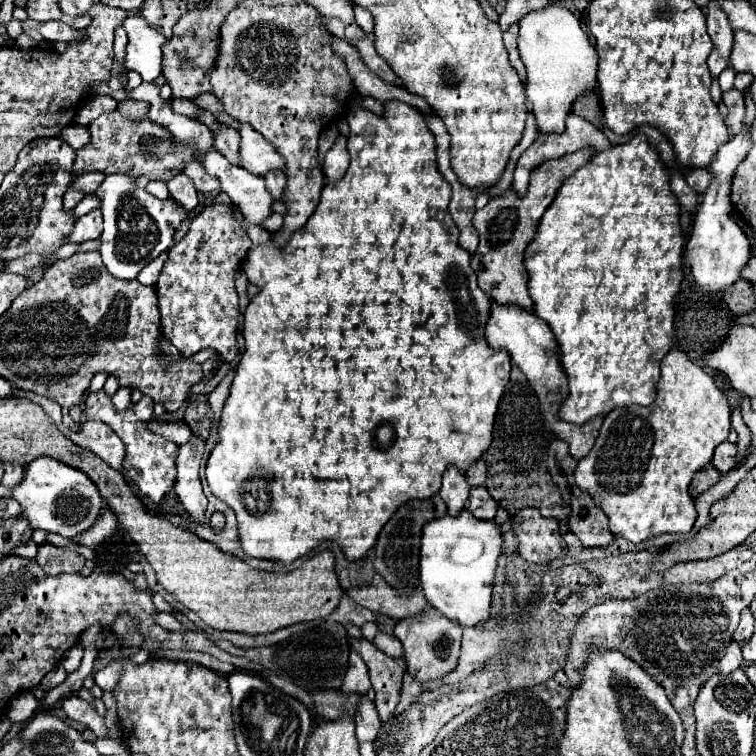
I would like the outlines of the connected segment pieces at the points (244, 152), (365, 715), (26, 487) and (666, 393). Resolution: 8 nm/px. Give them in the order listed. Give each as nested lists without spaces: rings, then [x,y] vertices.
[[[241,125],[239,133],[241,133],[241,167],[261,177],[275,169],[283,171],[285,159],[253,127]]]
[[[367,697],[363,699],[363,703],[357,709],[355,725],[357,725],[357,739],[359,739],[361,745],[367,743],[367,741],[373,741],[377,737],[377,733],[379,733],[381,721],[379,721],[379,715],[375,711],[373,701],[369,701]]]
[[[39,457],[25,469],[25,479],[13,489],[11,499],[19,501],[23,515],[29,519],[33,529],[47,533],[59,533],[61,537],[73,539],[75,535],[89,529],[101,511],[101,495],[97,485],[79,469],[67,467],[51,457]]]
[[[669,351],[661,363],[661,379],[657,383],[657,397],[651,405],[647,407],[619,407],[619,409],[613,409],[605,421],[603,421],[603,427],[601,427],[601,433],[597,437],[597,443],[595,447],[591,449],[591,453],[579,461],[577,469],[575,469],[575,481],[577,481],[577,487],[581,487],[581,491],[585,491],[587,495],[591,495],[591,499],[595,501],[595,505],[609,517],[609,529],[613,535],[619,535],[619,537],[625,537],[627,541],[631,543],[643,543],[645,539],[651,539],[655,535],[663,535],[663,533],[689,533],[693,529],[693,523],[697,519],[697,511],[695,511],[695,505],[693,505],[693,499],[689,495],[689,483],[695,475],[695,471],[699,471],[701,467],[705,467],[711,457],[713,457],[713,451],[719,443],[727,441],[729,437],[729,429],[731,429],[731,409],[729,409],[729,403],[727,403],[727,397],[717,389],[717,385],[713,383],[713,379],[701,369],[697,367],[695,363],[689,361],[689,357],[683,353],[683,351]]]

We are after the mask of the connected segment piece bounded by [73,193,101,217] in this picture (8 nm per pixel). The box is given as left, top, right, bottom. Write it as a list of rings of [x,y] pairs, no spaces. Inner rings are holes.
[[[87,193],[85,199],[83,199],[73,211],[75,211],[75,217],[83,217],[83,215],[87,215],[89,211],[99,209],[99,207],[101,207],[101,199],[99,199],[95,193]]]

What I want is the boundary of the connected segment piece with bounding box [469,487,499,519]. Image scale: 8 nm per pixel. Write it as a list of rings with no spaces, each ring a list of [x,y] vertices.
[[[481,487],[481,503],[479,503],[479,507],[469,507],[473,517],[477,517],[477,519],[493,519],[497,509],[499,509],[499,503],[483,487]]]

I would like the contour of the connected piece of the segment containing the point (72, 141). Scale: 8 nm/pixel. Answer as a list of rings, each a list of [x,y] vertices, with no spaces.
[[[69,125],[61,133],[61,139],[67,141],[77,151],[77,149],[81,149],[81,147],[85,147],[89,143],[89,131],[83,125]]]

